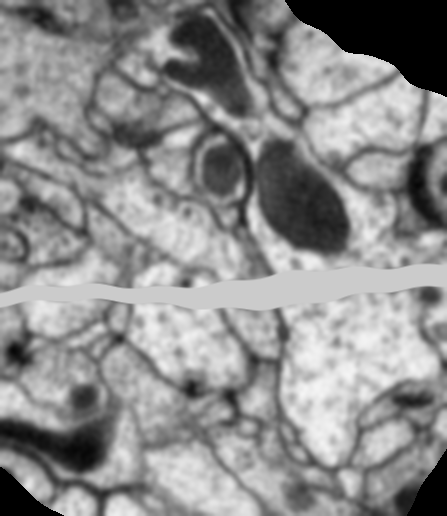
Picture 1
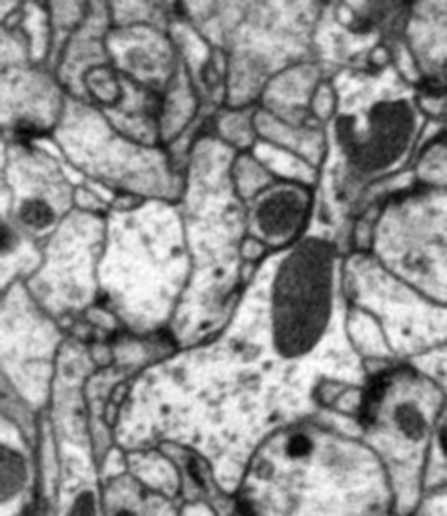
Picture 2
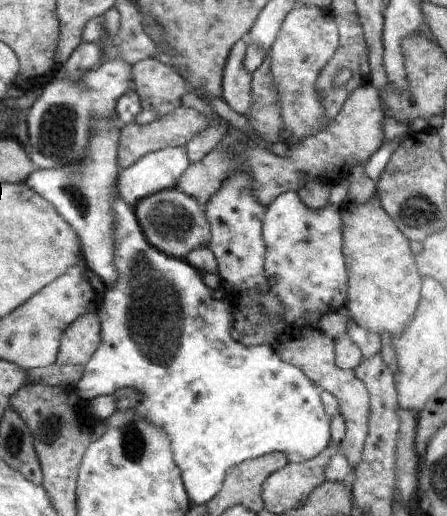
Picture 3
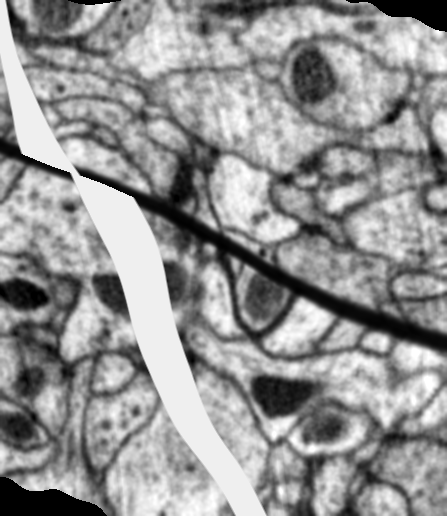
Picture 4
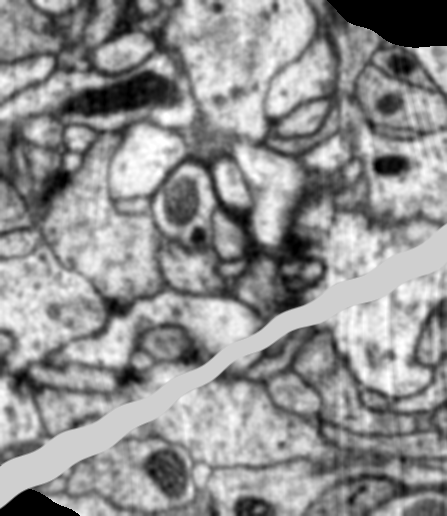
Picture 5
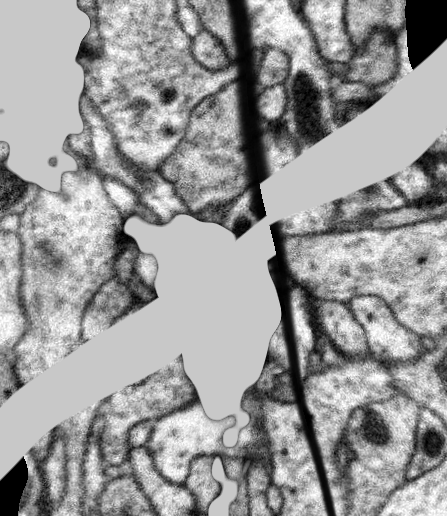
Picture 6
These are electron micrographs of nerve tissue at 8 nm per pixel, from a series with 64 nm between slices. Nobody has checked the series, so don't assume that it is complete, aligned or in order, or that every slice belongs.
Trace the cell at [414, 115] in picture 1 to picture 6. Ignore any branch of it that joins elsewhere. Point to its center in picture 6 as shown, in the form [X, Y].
[389, 342]

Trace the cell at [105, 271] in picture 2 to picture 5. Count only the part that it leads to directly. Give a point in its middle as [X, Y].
[222, 329]

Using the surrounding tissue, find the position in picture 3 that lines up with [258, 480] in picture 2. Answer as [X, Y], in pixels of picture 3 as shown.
[165, 486]

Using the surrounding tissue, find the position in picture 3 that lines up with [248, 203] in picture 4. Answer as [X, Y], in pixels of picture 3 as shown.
[300, 251]

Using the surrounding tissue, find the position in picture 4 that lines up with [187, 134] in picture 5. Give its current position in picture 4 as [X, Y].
[257, 354]

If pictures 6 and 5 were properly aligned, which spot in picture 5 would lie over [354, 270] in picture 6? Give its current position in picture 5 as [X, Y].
[235, 105]

